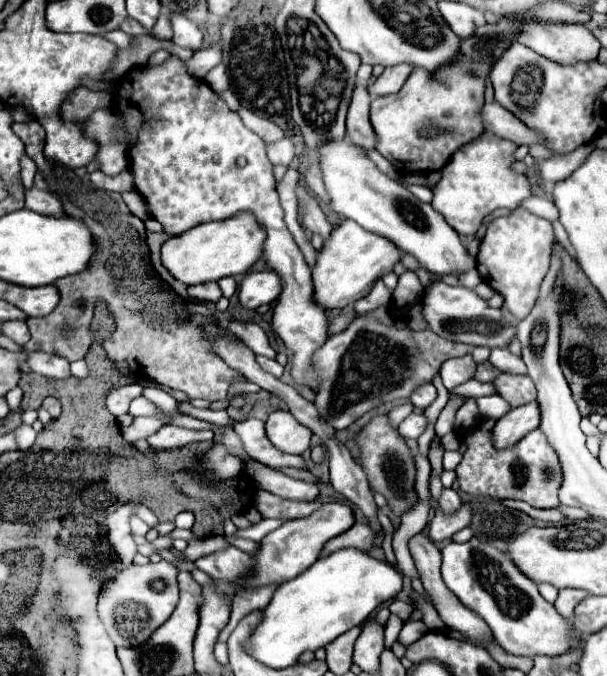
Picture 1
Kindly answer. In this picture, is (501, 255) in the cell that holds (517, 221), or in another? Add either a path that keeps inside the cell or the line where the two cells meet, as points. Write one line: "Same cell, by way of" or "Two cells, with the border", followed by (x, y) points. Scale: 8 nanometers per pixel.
Same cell, by way of (519, 233)

